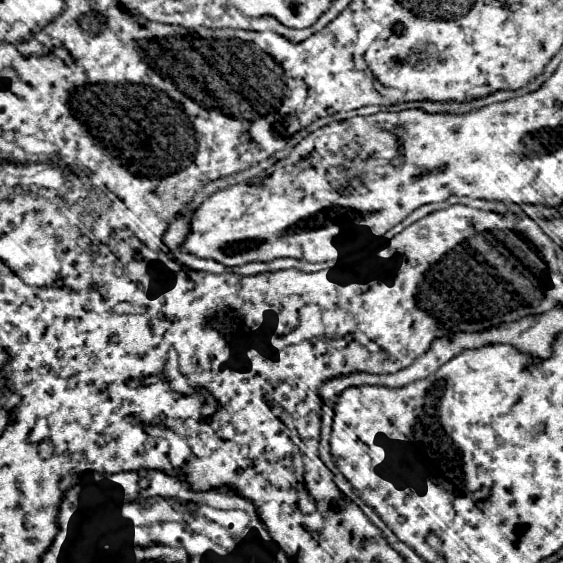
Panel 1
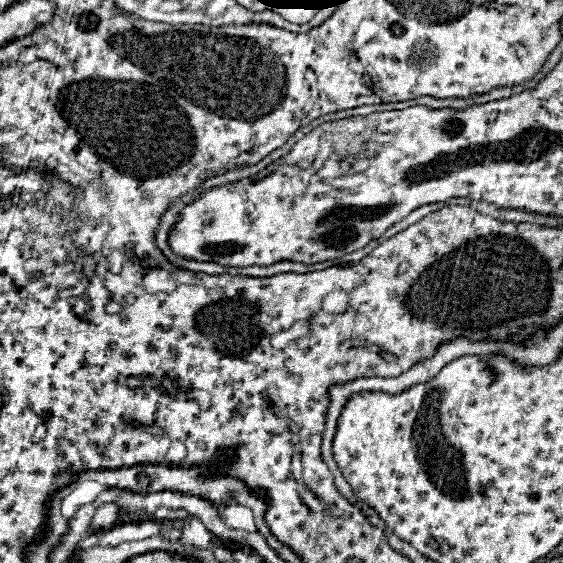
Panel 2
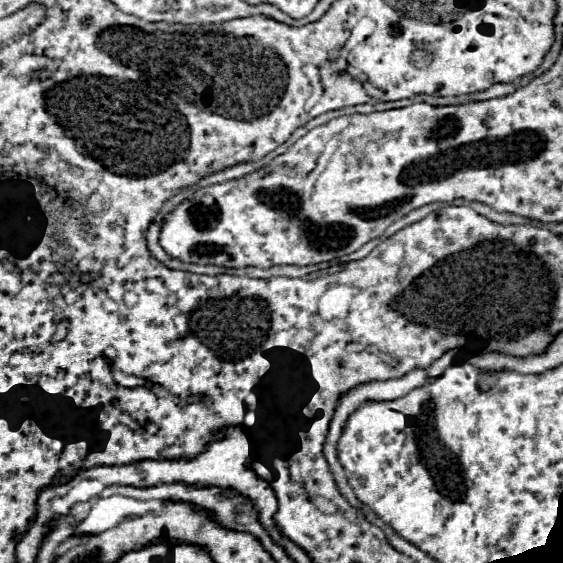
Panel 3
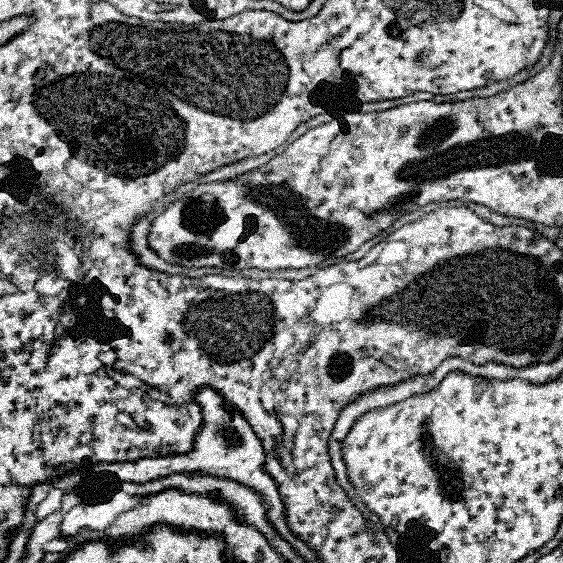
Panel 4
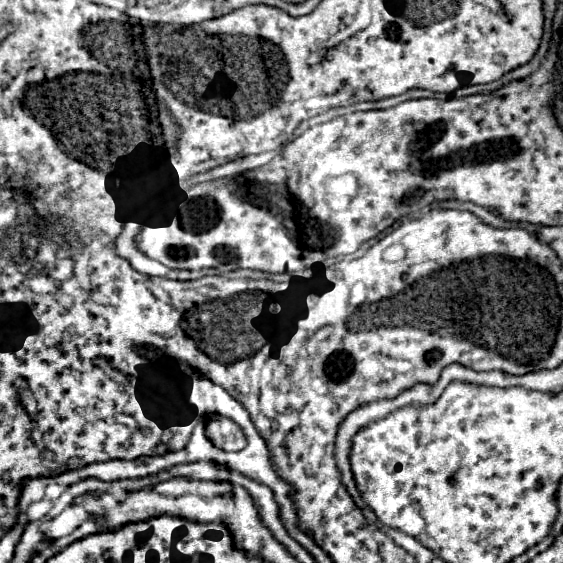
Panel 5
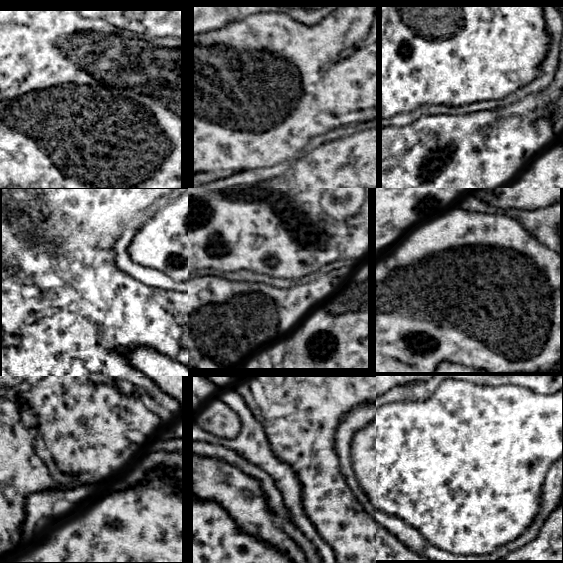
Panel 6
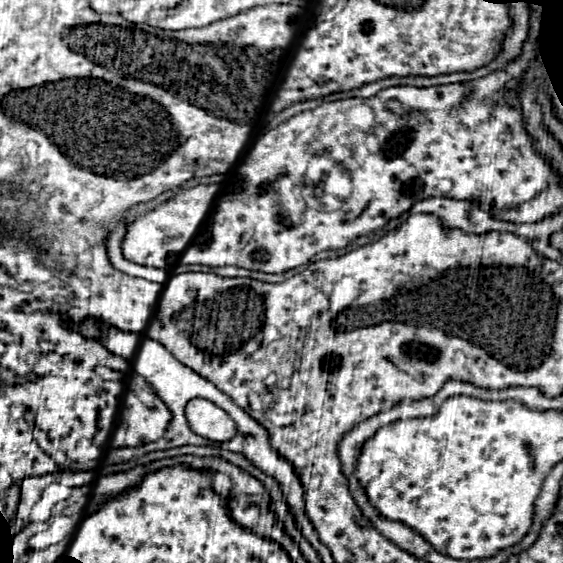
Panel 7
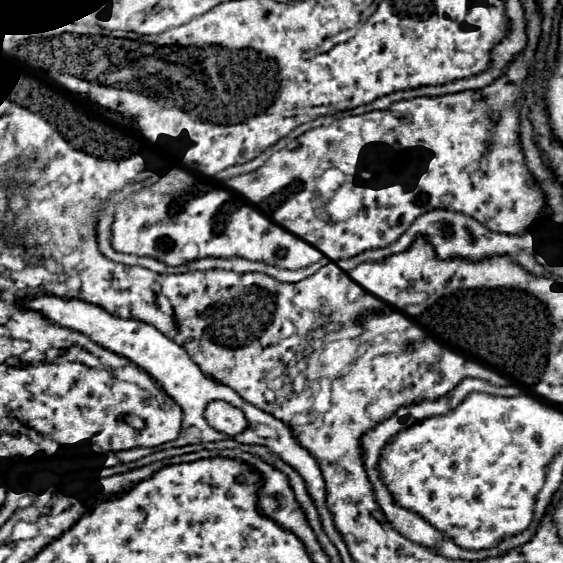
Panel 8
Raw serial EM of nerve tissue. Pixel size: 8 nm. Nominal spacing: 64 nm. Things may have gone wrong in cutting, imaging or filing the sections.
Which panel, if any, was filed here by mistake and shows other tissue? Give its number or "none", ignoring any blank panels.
none

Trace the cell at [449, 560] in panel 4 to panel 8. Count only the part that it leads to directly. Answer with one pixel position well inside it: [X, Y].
[476, 475]

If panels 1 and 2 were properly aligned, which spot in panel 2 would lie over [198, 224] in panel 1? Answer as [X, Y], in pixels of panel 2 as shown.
[198, 224]

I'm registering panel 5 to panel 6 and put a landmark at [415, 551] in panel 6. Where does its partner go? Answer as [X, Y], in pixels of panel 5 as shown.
[423, 562]

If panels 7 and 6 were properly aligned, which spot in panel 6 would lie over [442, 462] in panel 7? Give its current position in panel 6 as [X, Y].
[438, 452]

